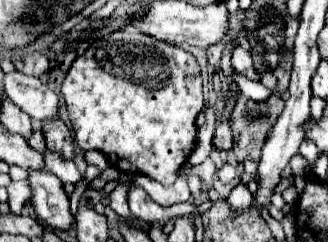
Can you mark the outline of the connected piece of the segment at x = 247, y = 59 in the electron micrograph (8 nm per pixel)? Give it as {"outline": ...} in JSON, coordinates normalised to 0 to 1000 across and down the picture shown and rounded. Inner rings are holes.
{"outline":[[[732,190],[707,215],[707,273],[726,306],[738,306],[750,322],[768,322],[768,331],[793,331],[793,306],[768,273],[768,231],[750,207],[738,207]]]}

